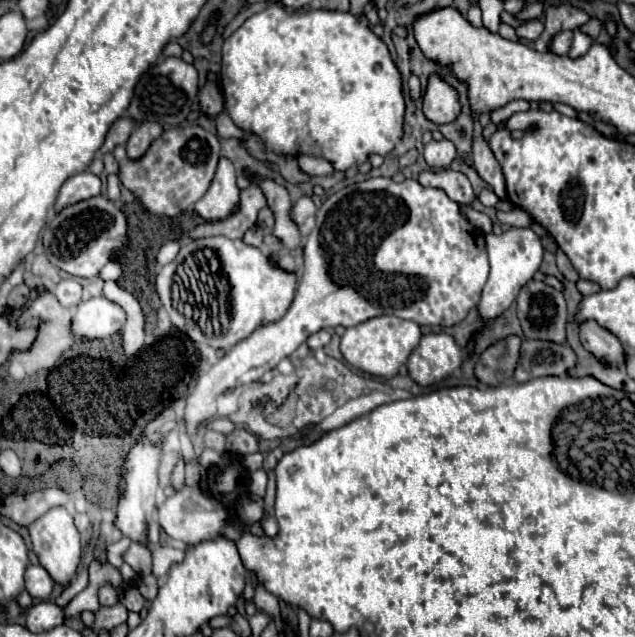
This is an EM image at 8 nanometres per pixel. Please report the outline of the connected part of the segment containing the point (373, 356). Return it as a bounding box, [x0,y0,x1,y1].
[341,315,421,379]

